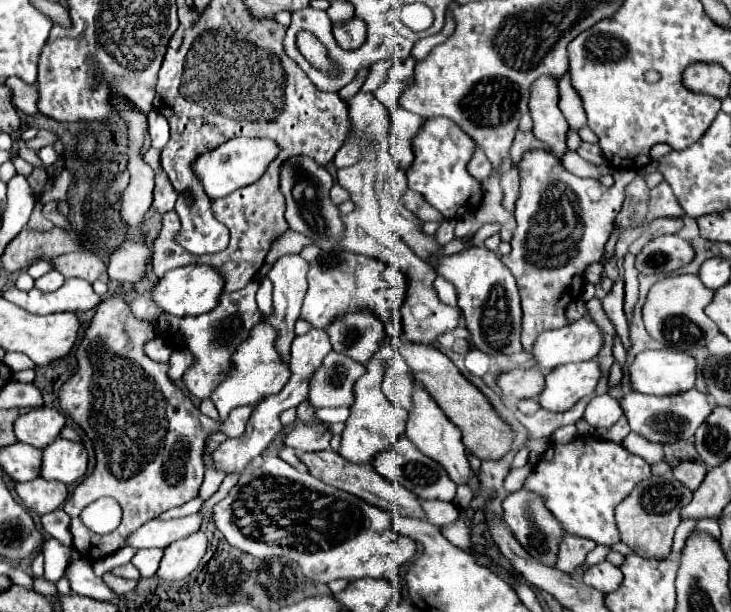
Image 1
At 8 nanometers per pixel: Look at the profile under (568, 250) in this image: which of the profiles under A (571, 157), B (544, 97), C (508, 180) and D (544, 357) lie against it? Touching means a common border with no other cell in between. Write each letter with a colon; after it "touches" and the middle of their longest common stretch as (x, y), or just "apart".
A: touches (574, 173)
B: touches (551, 152)
C: touches (518, 187)
D: touches (544, 331)

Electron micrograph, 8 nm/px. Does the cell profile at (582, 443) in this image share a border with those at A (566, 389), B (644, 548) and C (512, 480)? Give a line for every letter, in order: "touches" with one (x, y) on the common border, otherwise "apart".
A: apart
B: touches (621, 502)
C: touches (526, 476)

